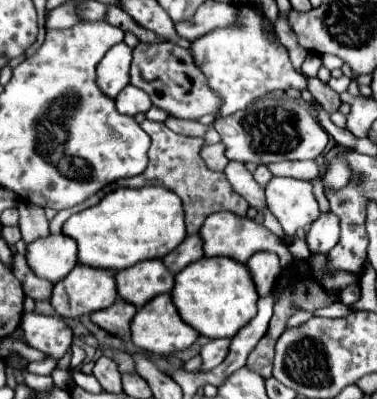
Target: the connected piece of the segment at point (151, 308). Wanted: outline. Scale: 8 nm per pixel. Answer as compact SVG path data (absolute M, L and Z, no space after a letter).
M169 293L157 295L153 297L147 305L143 305L137 315L131 321L131 339L133 343L145 351L145 353L155 353L155 355L169 355L173 351L183 351L187 347L191 347L197 341L199 333L189 327L177 313L177 307L171 299Z

